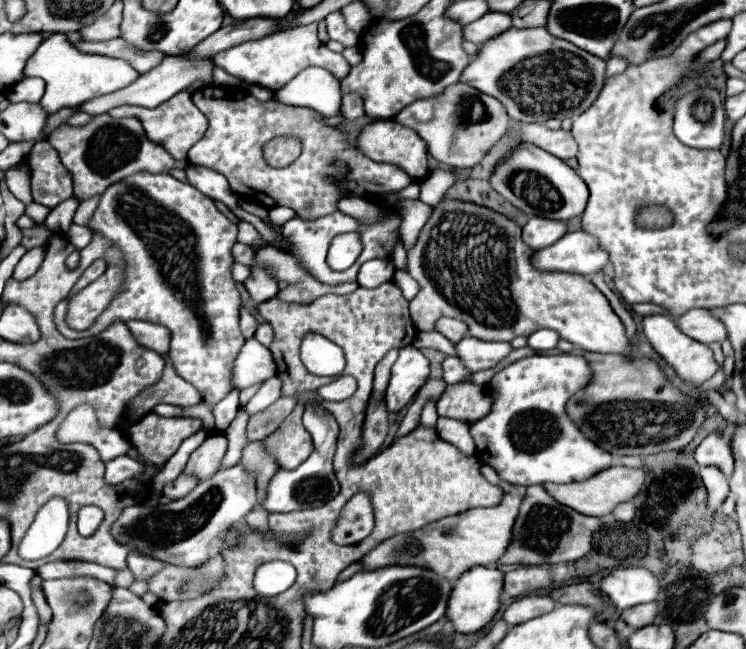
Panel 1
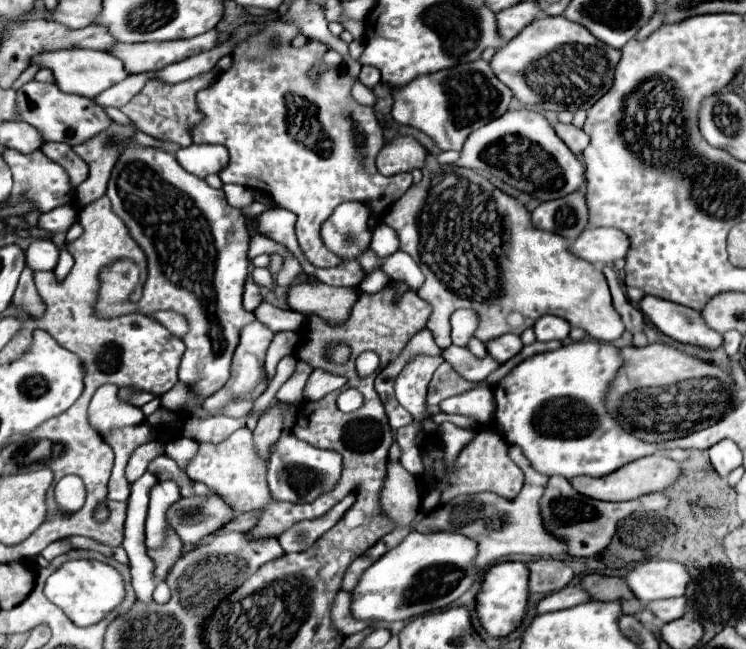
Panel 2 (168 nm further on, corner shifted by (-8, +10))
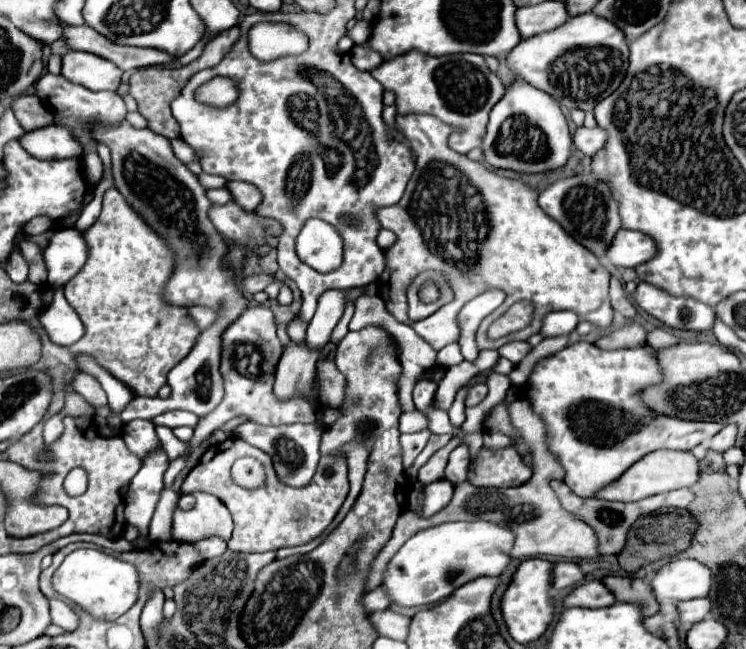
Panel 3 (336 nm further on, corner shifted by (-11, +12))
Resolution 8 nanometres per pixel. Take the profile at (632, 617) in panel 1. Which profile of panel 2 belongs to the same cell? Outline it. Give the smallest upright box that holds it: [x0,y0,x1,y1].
[646,598,686,624]

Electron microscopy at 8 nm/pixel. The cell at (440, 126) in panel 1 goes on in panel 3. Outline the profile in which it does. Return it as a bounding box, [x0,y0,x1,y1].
[371,52,505,154]

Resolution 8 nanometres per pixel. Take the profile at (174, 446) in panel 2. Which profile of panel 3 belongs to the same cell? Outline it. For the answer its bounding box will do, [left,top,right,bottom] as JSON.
[149,306,315,542]

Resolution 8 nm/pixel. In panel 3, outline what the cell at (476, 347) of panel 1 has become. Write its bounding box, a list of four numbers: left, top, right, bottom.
[499,342,531,364]

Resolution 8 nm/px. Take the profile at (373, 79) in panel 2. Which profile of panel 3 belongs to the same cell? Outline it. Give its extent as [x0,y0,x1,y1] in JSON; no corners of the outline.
[351,46,383,72]

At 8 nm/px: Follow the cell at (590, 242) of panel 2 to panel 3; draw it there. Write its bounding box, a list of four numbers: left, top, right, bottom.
[607,228,655,268]

